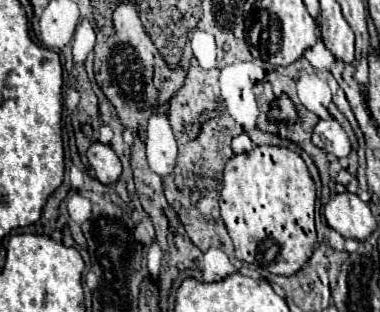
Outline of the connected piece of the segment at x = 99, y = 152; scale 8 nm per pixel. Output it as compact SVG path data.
M94 143L88 149L88 163L94 169L94 177L104 183L104 185L112 185L118 181L120 173L122 173L122 165L116 157L116 153L112 151L110 145L102 145L102 143Z

